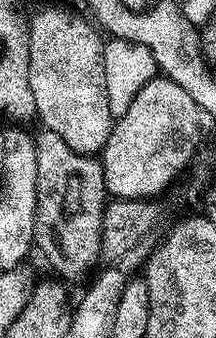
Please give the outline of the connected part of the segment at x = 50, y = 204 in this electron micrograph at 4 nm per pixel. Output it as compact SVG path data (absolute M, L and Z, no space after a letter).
M44 129L36 141L36 238L35 246L48 258L55 274L69 284L79 279L87 280L93 274L92 266L101 262L100 246L103 241L104 208L110 202L110 196L104 184L104 165L99 158L82 153L74 153L58 133Z

